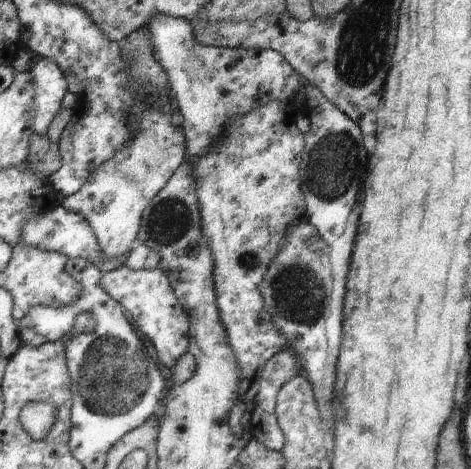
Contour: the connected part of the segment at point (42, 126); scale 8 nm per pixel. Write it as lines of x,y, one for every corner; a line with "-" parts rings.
39,58
30,70
34,78
34,132
47,135
49,123
61,110
63,96
68,91
62,70
49,59

